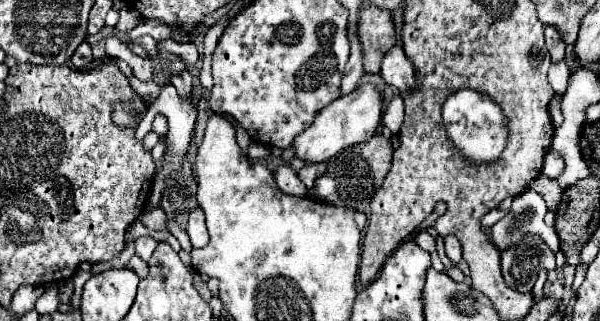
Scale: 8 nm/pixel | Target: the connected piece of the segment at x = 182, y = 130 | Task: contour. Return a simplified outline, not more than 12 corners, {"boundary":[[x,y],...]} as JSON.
{"boundary":[[164,84],[148,108],[170,126],[146,210],[160,206],[166,180],[184,164],[194,132],[192,100]]}

